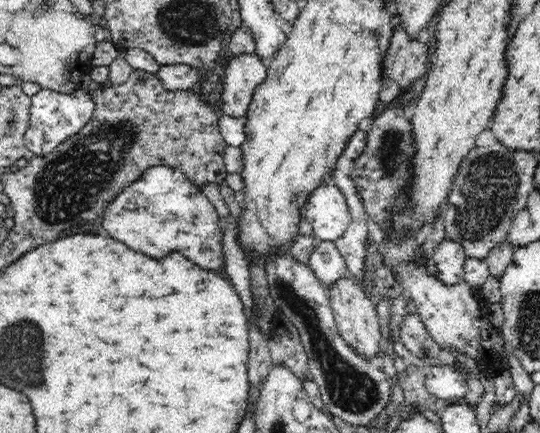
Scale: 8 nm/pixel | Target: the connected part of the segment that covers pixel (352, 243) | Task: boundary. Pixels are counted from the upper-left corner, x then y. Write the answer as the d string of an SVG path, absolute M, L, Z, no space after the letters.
M338 168L331 172L330 183L336 185L345 196L351 215L351 222L347 231L335 240L335 245L344 257L348 273L352 277L362 280L366 268L366 241L368 240L368 226L366 225L366 211L358 194L355 182Z

